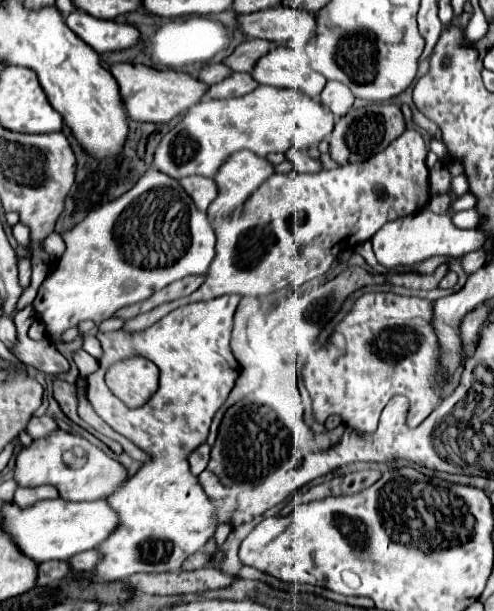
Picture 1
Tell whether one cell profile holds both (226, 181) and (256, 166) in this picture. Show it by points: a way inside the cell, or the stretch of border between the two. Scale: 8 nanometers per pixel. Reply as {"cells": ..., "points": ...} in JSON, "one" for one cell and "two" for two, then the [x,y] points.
{"cells":"one","points":[[225,180]]}

